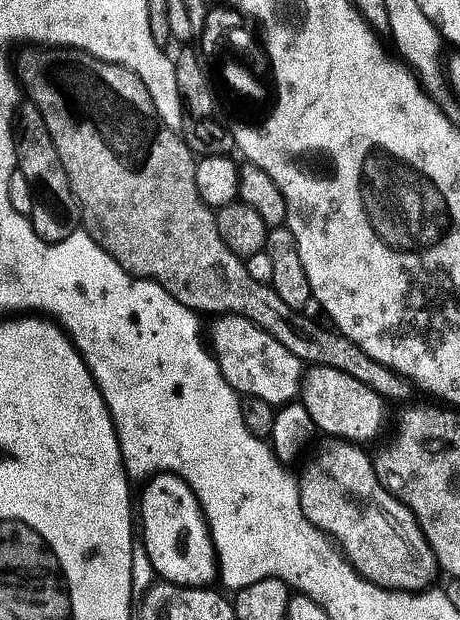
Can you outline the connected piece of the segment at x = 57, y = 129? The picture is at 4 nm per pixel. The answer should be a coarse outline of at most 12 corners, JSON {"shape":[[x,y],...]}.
{"shape":[[23,51],[82,227],[203,316],[381,399],[409,379],[256,281],[136,73]]}

